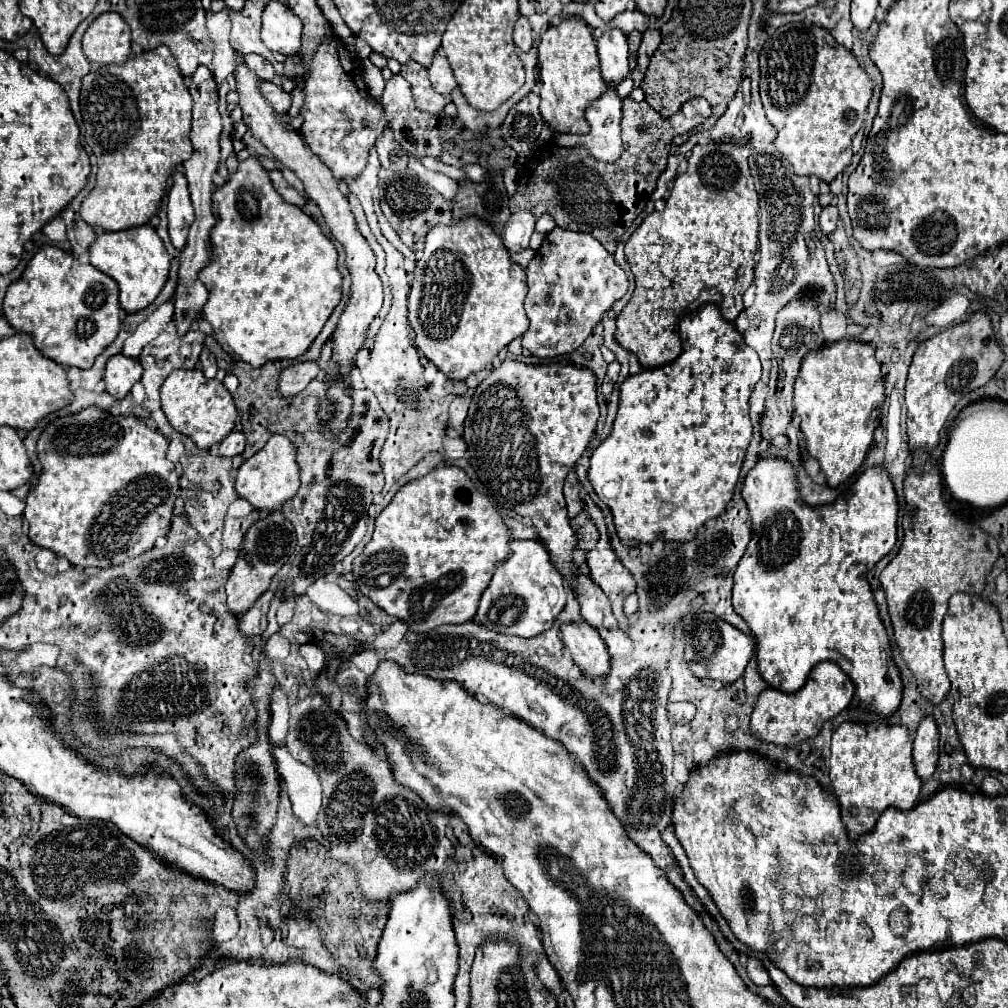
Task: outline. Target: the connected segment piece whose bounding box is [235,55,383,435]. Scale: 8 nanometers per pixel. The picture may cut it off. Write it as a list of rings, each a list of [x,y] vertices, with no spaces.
[[[237,55],[237,61],[239,61],[239,67],[235,69],[235,77],[237,77],[237,85],[239,85],[239,105],[243,109],[245,125],[275,155],[275,159],[283,167],[291,169],[303,181],[309,199],[315,201],[315,205],[321,209],[325,225],[329,227],[331,235],[337,241],[341,241],[345,255],[347,255],[345,265],[347,265],[349,275],[351,275],[351,291],[349,291],[347,307],[343,309],[343,313],[339,317],[339,325],[333,333],[333,341],[335,341],[333,357],[331,357],[329,367],[325,369],[325,375],[323,375],[323,379],[329,387],[329,393],[319,409],[321,421],[329,429],[329,435],[335,435],[347,427],[347,417],[351,413],[351,403],[353,403],[351,395],[349,395],[351,389],[349,389],[349,379],[345,377],[345,371],[353,365],[353,357],[363,345],[367,327],[375,319],[375,315],[379,313],[379,309],[383,305],[383,287],[381,287],[379,275],[375,273],[375,255],[373,255],[373,249],[369,247],[367,239],[359,233],[355,217],[349,209],[349,201],[339,191],[339,183],[335,181],[333,173],[323,165],[323,161],[313,151],[309,151],[301,133],[289,125],[289,117],[275,113],[275,109],[261,97],[259,87],[257,87],[257,83],[261,83],[261,79],[245,67],[241,55]]]

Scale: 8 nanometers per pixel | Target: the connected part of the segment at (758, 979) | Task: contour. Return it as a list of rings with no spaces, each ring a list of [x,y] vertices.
[[[755,957],[747,959],[747,975],[749,979],[757,985],[757,987],[765,987],[765,985],[771,985],[771,979],[769,979],[769,973],[767,969],[763,967],[763,963]]]

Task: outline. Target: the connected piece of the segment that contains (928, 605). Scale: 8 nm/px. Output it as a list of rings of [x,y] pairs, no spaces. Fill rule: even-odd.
[[[915,451],[913,453],[913,463],[911,471],[905,479],[905,511],[903,511],[903,531],[905,539],[895,555],[895,559],[881,571],[879,579],[887,595],[887,605],[889,605],[889,615],[891,615],[891,625],[893,625],[893,635],[895,643],[901,649],[903,661],[911,669],[915,681],[917,681],[917,691],[925,701],[931,701],[939,705],[943,699],[949,695],[949,679],[947,671],[943,667],[943,639],[941,639],[941,625],[943,617],[947,613],[947,603],[951,595],[959,593],[971,593],[971,595],[981,595],[985,589],[985,579],[991,573],[995,561],[999,559],[999,547],[993,535],[981,531],[977,525],[961,521],[955,517],[945,501],[943,501],[943,477],[937,465],[931,463],[929,453],[925,451]]]

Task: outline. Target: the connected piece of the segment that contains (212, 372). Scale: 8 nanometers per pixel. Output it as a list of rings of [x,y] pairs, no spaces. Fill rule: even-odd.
[[[203,349],[203,353],[201,353],[201,369],[203,369],[207,379],[215,379],[217,363],[215,363],[215,357],[207,349]]]

